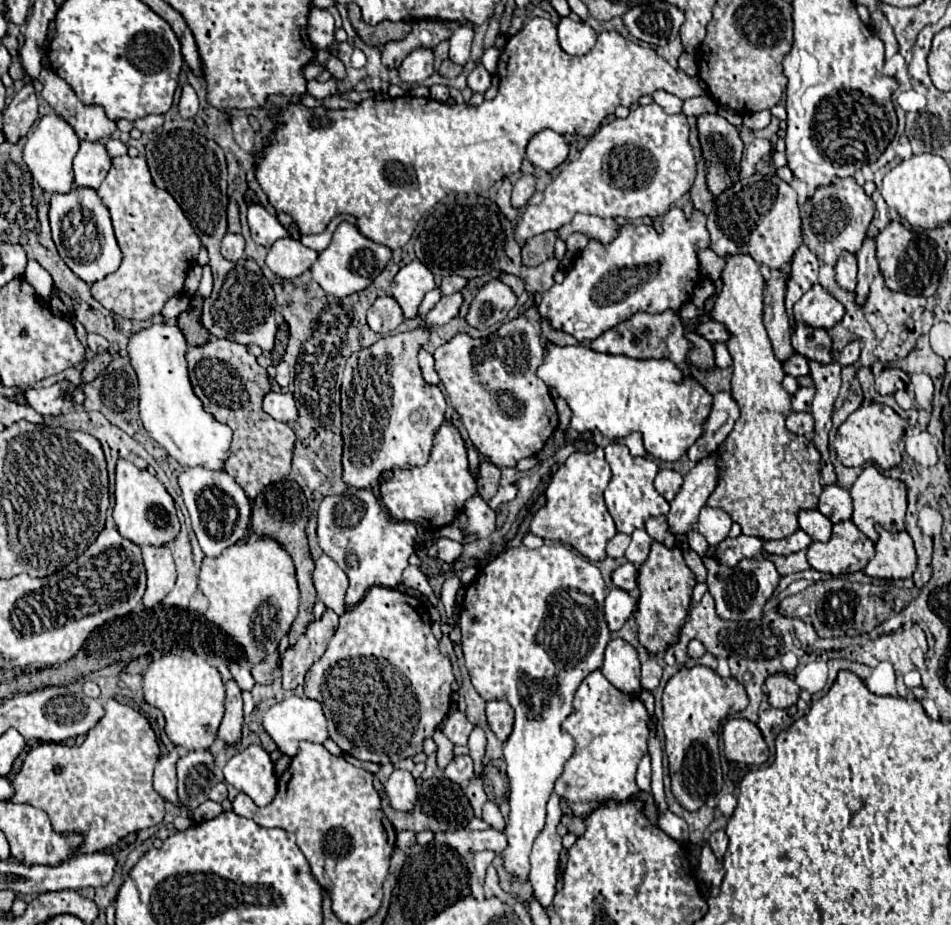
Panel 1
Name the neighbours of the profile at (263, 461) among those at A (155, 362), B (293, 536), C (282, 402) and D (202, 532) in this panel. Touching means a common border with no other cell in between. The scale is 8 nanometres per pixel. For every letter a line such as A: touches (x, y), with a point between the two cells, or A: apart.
A: touches (207, 410)
B: touches (268, 485)
C: touches (269, 414)
D: touches (238, 484)

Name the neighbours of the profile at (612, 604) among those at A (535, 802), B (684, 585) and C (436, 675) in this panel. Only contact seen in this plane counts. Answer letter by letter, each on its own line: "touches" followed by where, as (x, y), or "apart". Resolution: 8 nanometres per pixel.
A: touches (604, 611)
B: touches (636, 606)
C: apart

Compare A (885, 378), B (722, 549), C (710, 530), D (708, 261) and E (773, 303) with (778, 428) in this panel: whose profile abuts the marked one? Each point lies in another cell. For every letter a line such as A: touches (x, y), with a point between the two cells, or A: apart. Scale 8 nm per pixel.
A: apart
B: touches (753, 535)
C: touches (721, 509)
D: touches (723, 268)
E: touches (765, 326)

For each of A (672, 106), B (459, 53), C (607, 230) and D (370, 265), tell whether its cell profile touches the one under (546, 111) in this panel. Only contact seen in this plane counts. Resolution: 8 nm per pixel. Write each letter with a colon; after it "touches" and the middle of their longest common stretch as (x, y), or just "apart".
A: touches (668, 92)
B: apart
C: apart
D: touches (372, 239)

